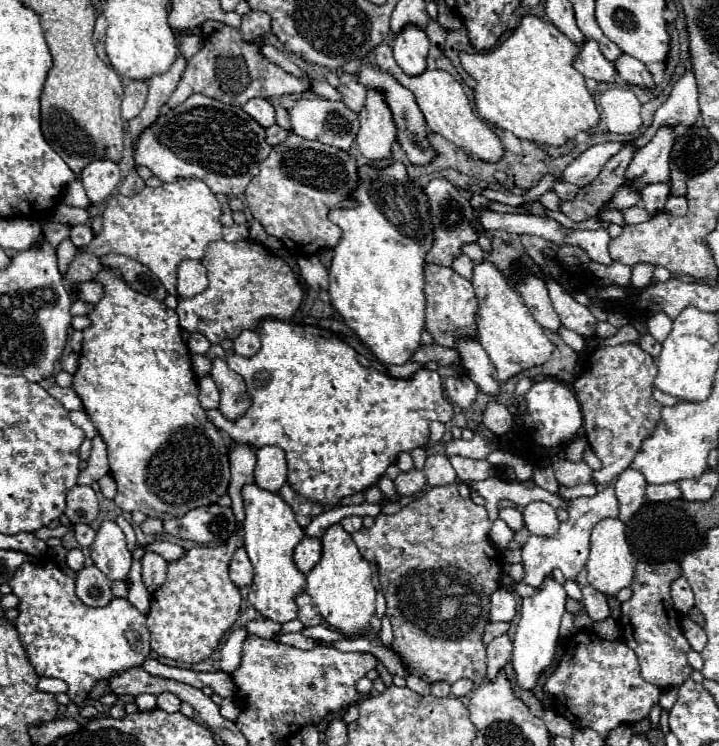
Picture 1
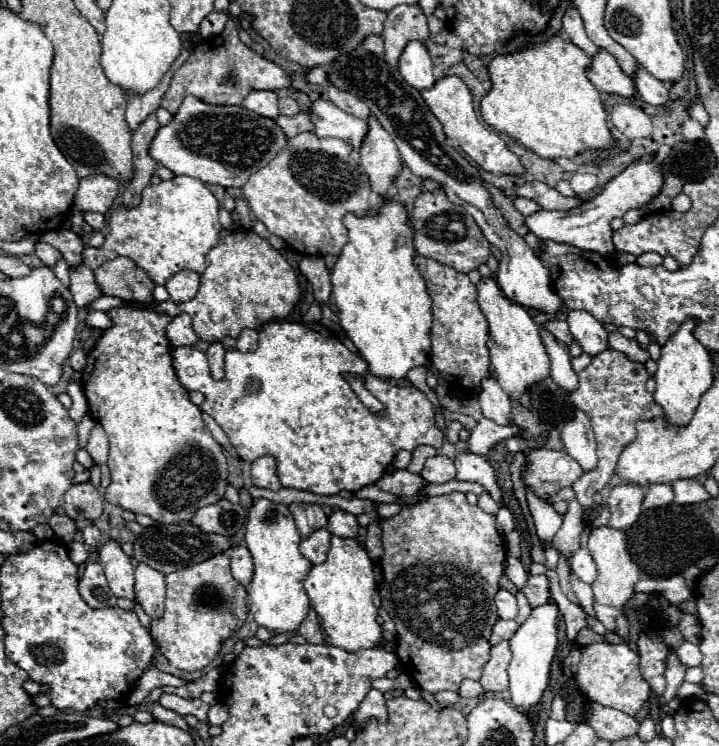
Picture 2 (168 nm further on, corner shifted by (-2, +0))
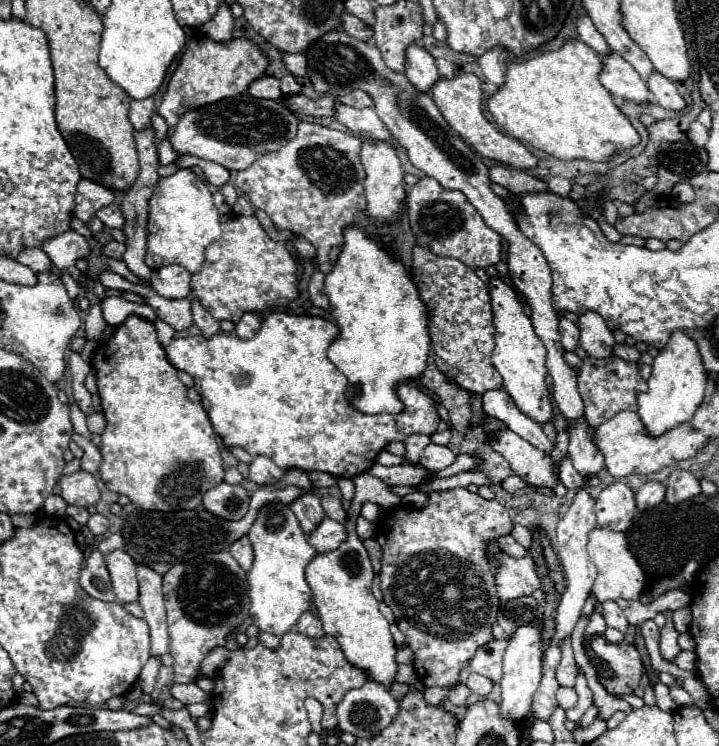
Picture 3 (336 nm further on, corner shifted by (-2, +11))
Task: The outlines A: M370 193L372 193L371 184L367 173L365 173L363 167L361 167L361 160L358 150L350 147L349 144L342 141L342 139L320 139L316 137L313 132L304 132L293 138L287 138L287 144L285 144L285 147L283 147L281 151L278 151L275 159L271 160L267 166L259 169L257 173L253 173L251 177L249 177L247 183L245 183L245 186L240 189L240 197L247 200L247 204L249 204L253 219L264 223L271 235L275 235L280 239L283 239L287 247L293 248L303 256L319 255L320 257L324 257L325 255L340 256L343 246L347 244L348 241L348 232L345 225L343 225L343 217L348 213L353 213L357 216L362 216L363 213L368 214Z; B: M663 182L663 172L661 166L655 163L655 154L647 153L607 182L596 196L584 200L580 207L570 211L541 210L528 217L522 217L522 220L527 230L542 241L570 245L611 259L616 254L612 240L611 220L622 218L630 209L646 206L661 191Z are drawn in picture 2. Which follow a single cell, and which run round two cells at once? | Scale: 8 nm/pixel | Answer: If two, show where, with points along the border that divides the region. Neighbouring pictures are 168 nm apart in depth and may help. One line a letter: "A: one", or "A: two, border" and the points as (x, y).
A: one
B: one

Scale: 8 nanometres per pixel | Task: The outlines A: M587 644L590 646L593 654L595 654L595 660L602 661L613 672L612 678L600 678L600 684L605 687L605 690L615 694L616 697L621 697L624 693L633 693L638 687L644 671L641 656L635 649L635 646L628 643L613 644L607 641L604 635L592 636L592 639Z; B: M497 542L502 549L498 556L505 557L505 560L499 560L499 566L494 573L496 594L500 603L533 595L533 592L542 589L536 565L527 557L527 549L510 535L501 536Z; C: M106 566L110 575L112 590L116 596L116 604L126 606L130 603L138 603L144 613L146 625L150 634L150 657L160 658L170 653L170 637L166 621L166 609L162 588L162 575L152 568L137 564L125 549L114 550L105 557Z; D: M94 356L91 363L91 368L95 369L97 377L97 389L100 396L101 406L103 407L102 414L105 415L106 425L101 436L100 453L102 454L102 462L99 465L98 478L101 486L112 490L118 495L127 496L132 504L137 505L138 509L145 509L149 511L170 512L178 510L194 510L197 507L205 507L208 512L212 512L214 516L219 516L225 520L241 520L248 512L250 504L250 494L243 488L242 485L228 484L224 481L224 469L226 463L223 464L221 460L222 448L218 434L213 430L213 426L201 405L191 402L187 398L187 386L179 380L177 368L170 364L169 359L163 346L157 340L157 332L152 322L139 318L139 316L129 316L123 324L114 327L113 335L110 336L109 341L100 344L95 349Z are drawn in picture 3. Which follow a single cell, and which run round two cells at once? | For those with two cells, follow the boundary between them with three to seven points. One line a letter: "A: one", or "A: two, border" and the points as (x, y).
A: one
B: two, border (502, 551), (510, 556), (527, 557)
C: two, border (138, 564), (135, 567), (138, 584), (138, 602)
D: two, border (223, 481), (211, 487), (202, 496), (201, 505)

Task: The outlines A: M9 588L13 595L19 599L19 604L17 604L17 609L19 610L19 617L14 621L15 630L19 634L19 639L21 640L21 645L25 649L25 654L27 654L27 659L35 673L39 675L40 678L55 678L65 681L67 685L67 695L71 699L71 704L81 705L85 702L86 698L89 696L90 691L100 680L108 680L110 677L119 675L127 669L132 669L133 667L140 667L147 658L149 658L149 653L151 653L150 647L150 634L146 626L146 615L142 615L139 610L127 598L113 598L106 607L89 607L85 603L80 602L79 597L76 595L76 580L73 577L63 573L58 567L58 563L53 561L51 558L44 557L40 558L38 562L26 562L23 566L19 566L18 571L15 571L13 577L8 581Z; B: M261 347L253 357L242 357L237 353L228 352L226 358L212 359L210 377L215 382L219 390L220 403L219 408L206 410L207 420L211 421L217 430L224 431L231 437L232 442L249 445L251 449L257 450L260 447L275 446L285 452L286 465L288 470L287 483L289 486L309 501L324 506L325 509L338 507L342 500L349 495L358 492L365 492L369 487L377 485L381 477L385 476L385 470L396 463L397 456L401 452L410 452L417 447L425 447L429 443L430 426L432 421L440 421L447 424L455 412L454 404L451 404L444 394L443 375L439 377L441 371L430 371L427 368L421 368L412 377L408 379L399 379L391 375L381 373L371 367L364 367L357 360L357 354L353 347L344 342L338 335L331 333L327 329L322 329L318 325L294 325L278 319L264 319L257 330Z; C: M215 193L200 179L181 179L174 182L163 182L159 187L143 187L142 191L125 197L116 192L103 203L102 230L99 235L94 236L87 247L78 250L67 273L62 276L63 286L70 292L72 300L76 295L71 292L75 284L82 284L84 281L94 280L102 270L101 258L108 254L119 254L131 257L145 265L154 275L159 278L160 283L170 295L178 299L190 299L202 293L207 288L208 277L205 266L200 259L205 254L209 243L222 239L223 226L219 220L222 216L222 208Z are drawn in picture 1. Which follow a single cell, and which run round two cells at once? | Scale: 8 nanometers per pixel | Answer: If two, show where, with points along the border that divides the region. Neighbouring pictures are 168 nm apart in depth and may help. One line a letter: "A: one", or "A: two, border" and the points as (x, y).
A: one
B: two, border (226, 358), (226, 364), (242, 378), (250, 404), (233, 420), (227, 418), (219, 408)
C: two, border (199, 260), (189, 258), (183, 260), (177, 266), (175, 287), (178, 296)

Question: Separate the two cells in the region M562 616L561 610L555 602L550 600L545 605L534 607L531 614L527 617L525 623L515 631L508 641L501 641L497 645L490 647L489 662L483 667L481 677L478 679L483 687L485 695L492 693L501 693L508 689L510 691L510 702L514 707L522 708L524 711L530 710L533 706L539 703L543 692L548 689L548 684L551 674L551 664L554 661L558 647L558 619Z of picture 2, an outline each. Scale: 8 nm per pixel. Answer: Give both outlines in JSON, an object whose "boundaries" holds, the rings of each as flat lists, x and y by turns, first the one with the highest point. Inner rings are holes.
{"boundaries":[[[550,600,545,605,534,607,525,623,508,639,512,658,507,674,509,676,510,702,514,707,530,710,539,703,543,692,548,689,551,674,551,664,554,661,558,647,558,619,561,610]],[[501,641,490,647,489,662,483,667,481,677,478,679,485,695,501,693,508,689,509,676,507,670,512,658,512,651,508,641]]]}

